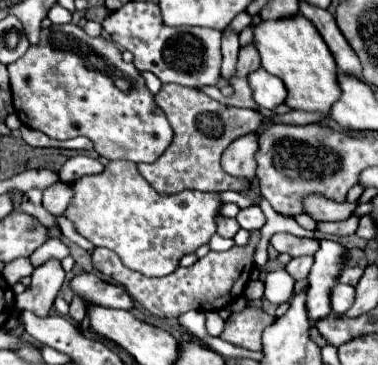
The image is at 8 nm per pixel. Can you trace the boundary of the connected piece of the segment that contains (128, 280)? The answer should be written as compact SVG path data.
M251 232L251 242L247 246L233 246L227 252L209 252L197 264L189 268L177 268L173 274L163 278L147 278L125 267L121 260L117 260L115 252L105 248L95 248L93 264L107 278L123 284L123 288L135 298L135 302L141 304L145 310L149 310L153 316L179 318L187 310L201 310L201 312L219 310L231 304L235 298L239 298L251 278L253 252L257 242L259 242L259 232Z

